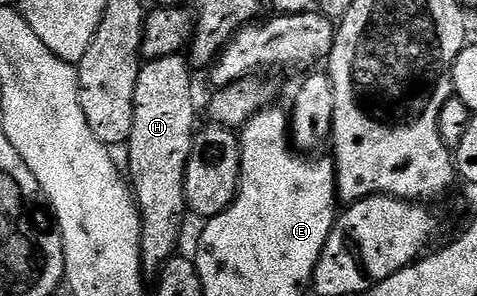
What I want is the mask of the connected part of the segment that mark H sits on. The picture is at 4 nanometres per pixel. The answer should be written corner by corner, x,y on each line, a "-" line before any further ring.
181,54
167,56
163,60
151,60
142,65
139,72
139,80
135,84
135,116
131,124
131,136
127,143
127,151
129,150
129,174
127,170
127,178
131,183
131,193
137,203
137,208
141,211
141,269
146,275
156,275
161,267
178,253
177,241
181,238
181,213
184,215
187,210
185,204
185,173
187,172
187,164
193,147
193,135
199,126
199,121
197,122
197,106
193,103
193,82
189,79
189,70
191,71
190,63

